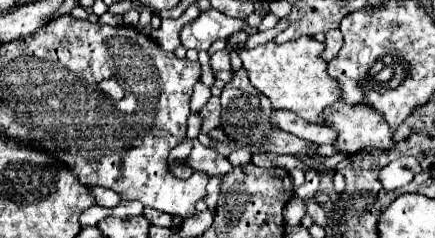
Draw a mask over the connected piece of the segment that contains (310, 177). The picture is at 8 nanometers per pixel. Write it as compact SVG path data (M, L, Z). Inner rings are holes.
M306 171L306 181L304 181L304 189L294 189L294 197L298 199L312 199L318 191L318 183L320 183L320 175L314 171Z

